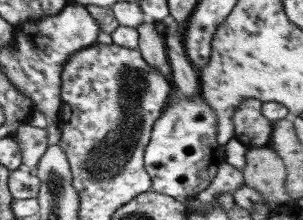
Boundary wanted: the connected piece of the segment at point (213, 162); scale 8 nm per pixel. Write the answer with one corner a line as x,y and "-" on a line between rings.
183,97
176,105
169,105
170,100
161,112
161,115
154,121
143,152
144,171
150,177
150,189
157,194
164,194
166,197
174,198
181,203
192,201
202,190
210,187
210,182
218,170
218,166
224,162
223,146
216,140
217,120
212,109
201,97

